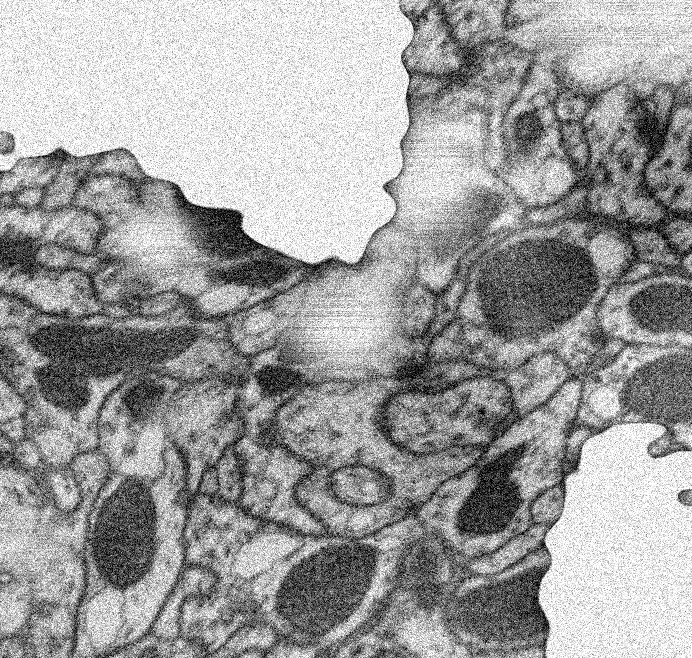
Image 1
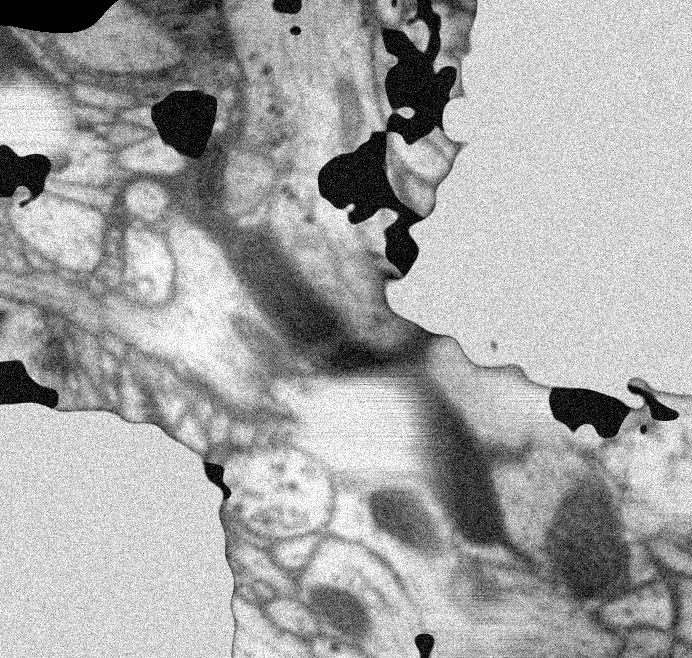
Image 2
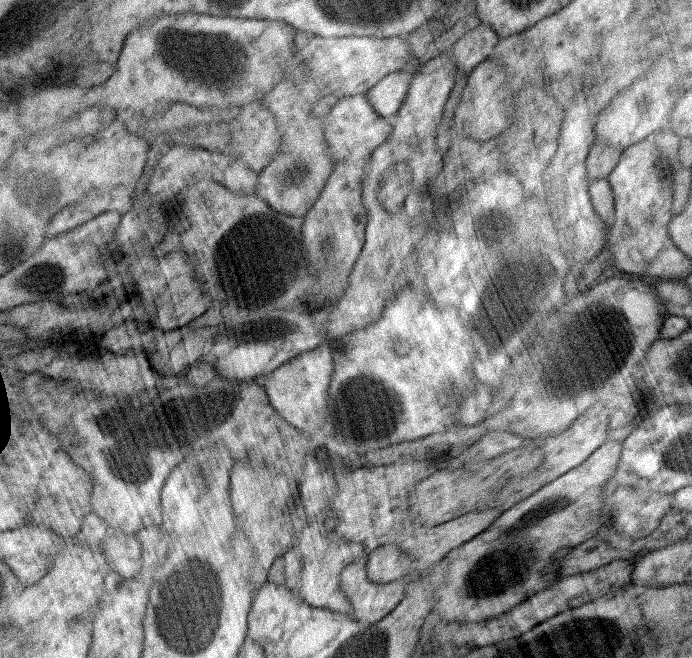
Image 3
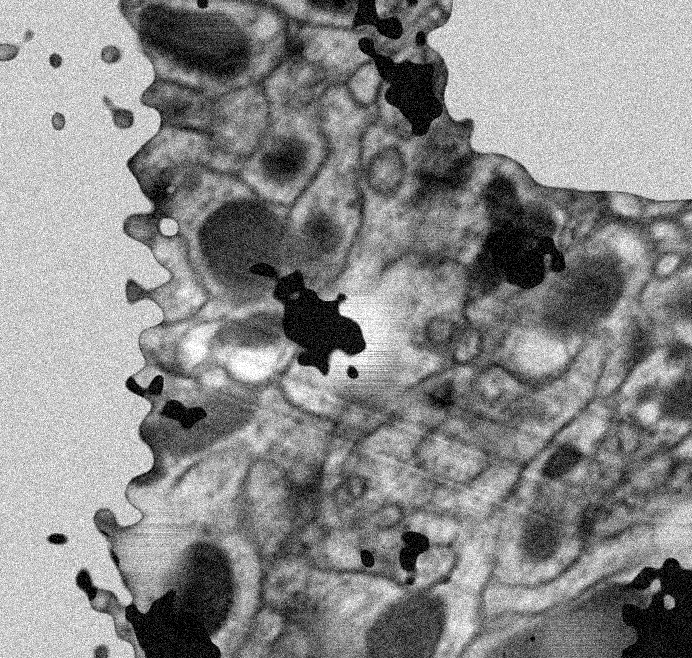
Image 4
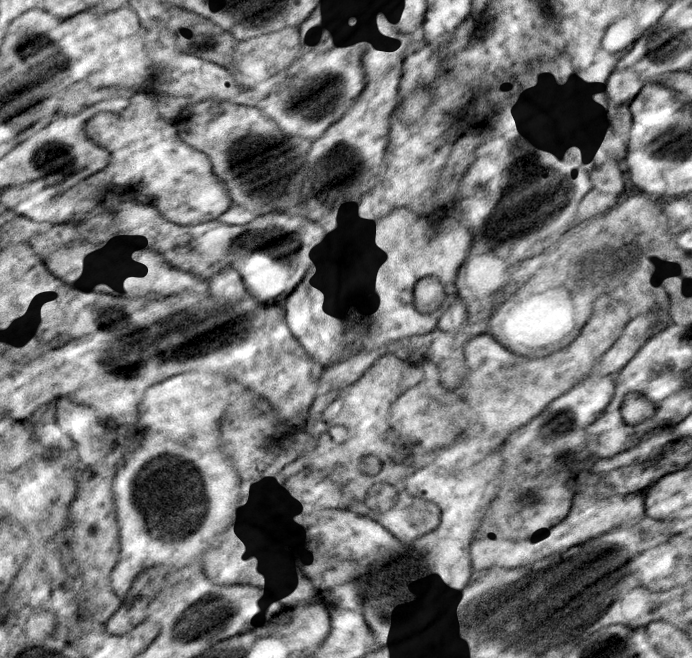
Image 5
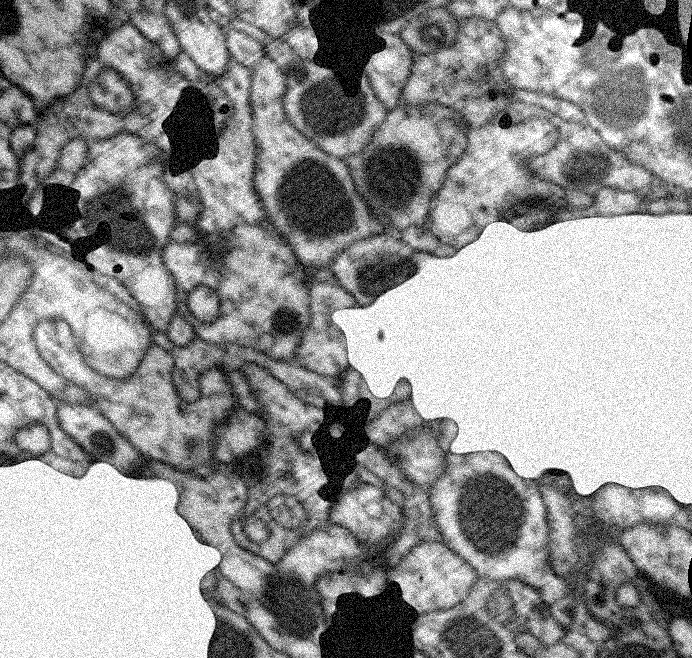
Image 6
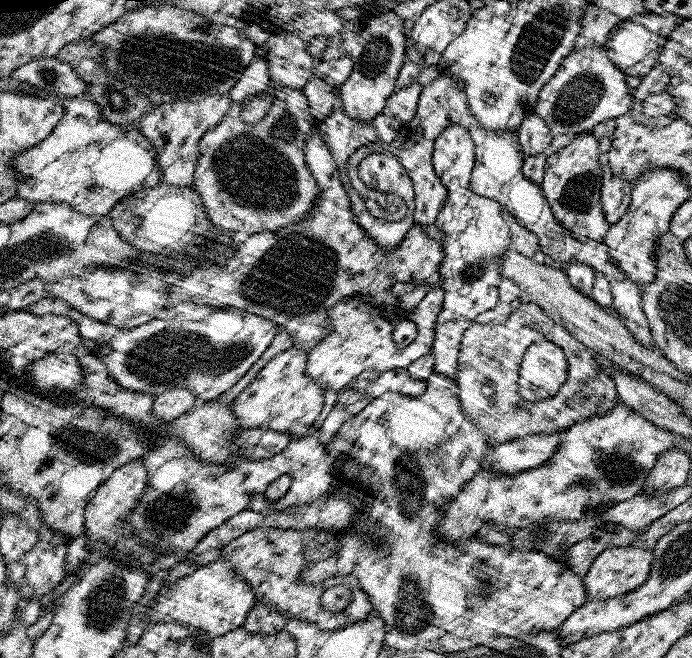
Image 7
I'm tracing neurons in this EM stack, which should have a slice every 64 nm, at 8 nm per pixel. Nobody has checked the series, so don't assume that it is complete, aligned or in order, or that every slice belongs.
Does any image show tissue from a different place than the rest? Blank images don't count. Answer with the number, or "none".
2

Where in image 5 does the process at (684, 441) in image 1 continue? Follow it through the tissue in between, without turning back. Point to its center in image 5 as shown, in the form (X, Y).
(678, 371)

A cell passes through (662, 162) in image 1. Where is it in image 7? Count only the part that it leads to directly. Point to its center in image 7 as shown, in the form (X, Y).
(636, 148)

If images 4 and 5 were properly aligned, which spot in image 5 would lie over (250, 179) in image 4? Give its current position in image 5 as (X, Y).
(277, 114)

